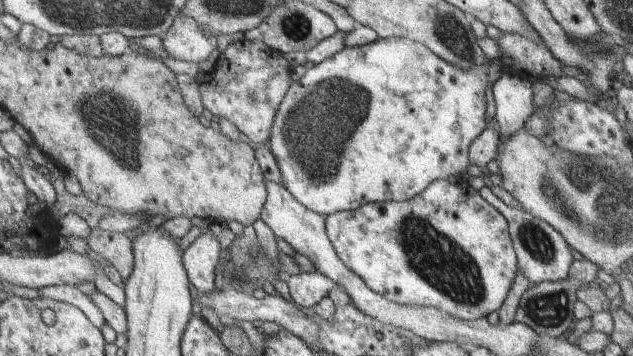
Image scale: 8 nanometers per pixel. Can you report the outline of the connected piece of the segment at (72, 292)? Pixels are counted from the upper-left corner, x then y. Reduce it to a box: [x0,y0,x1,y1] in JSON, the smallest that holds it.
[39,285,105,328]

